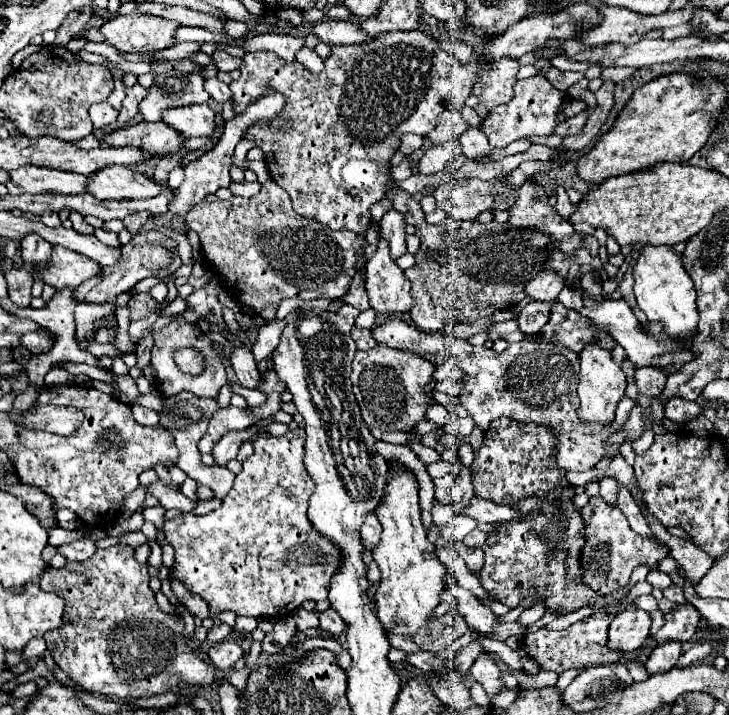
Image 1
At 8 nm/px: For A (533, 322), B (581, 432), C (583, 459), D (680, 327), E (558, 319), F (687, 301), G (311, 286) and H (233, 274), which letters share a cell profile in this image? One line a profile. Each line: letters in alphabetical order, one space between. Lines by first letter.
A
B C
D F
E
G H

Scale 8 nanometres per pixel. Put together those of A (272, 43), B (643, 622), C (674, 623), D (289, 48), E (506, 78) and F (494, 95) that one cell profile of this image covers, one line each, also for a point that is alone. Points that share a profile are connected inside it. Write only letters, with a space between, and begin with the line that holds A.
A D
B
C
E F

